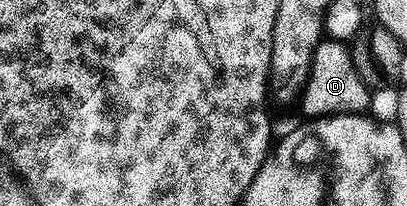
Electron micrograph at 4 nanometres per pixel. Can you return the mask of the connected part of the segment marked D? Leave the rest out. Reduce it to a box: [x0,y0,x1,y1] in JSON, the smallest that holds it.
[300,39,370,119]

